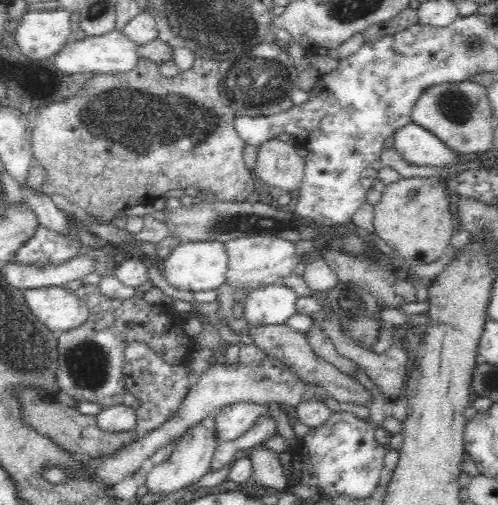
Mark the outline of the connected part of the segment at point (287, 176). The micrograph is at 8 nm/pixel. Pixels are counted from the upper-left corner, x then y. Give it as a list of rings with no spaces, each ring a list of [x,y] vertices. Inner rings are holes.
[[[273,137],[255,146],[255,166],[252,174],[257,184],[276,186],[283,193],[293,192],[294,196],[300,192],[301,180],[304,180],[303,164],[305,161],[297,153],[296,145]]]

